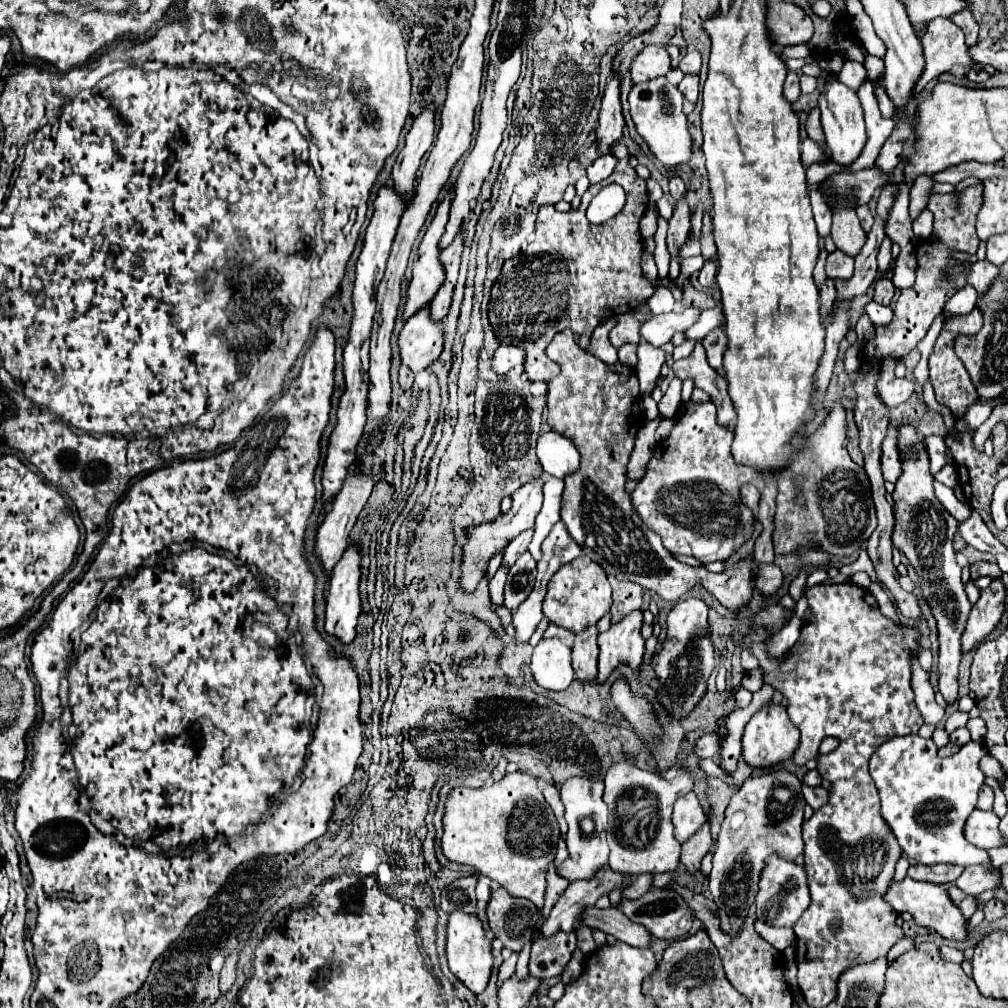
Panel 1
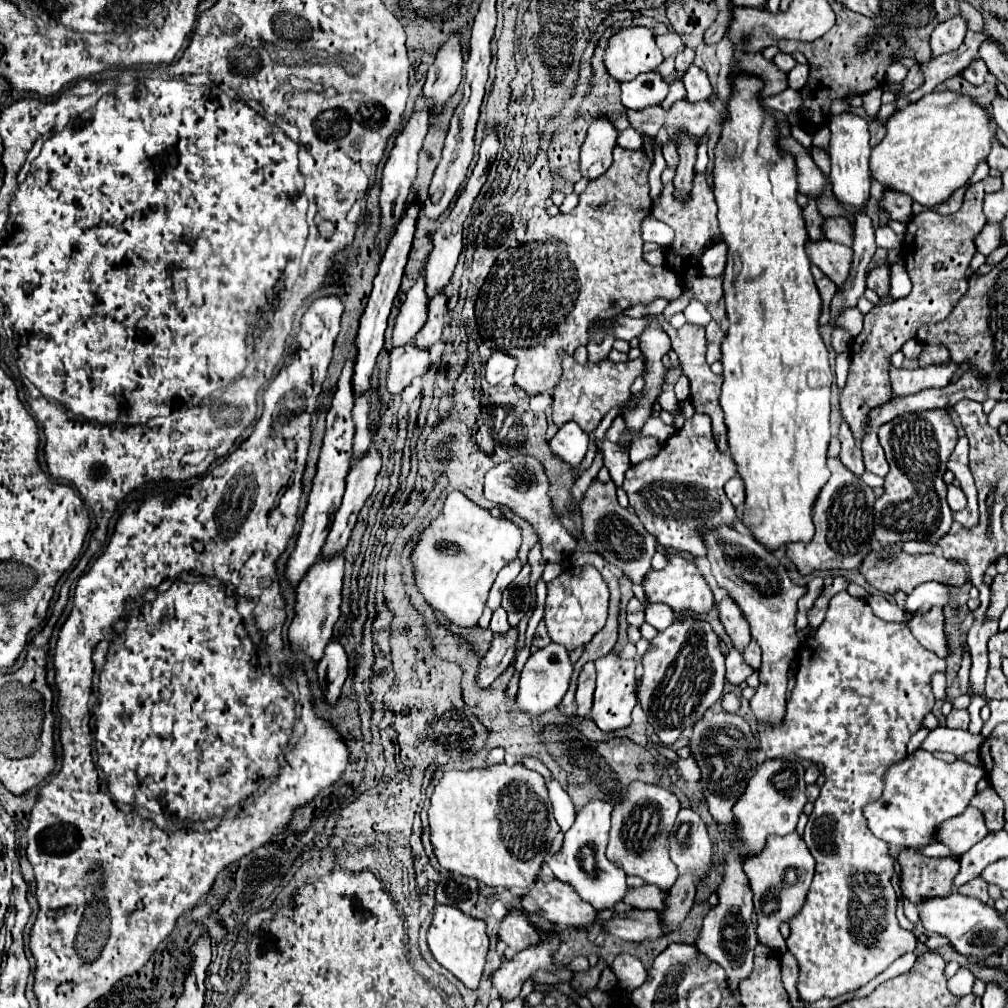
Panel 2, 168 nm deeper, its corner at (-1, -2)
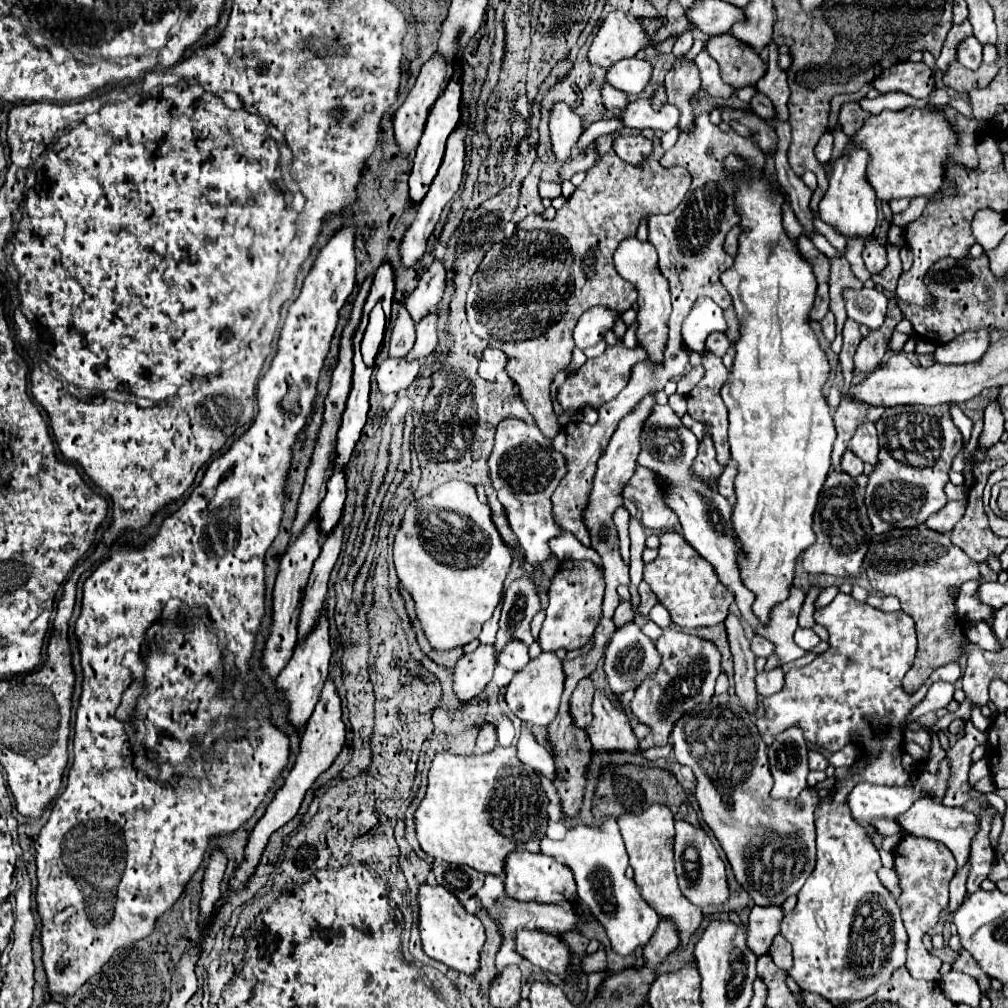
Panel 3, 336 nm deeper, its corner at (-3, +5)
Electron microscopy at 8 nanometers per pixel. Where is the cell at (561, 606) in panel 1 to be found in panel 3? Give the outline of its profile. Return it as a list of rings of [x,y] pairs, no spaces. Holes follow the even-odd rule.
[[[588,565],[586,575],[584,573],[572,575],[570,569],[560,569],[552,577],[548,597],[550,601],[546,607],[546,619],[538,637],[542,651],[558,651],[558,649],[574,651],[584,647],[592,639],[596,625],[602,619],[602,597],[604,597],[602,567]]]

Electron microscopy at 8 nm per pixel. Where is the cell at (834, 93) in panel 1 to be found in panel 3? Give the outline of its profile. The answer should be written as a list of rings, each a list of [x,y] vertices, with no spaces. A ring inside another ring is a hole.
[[[854,145],[852,151],[840,155],[834,163],[830,185],[826,195],[820,201],[820,217],[824,223],[832,225],[844,237],[868,237],[872,235],[878,219],[878,197],[872,185],[866,179],[870,153],[860,145]]]

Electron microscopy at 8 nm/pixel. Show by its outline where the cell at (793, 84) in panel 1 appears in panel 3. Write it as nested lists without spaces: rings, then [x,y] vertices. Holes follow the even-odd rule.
[[[732,35],[710,37],[706,51],[720,65],[724,83],[732,85],[736,91],[756,85],[766,75],[766,61],[750,45],[734,39]]]

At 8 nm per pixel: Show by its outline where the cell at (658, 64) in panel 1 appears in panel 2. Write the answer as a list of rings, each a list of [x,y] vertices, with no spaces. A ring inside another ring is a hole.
[[[642,26],[620,28],[608,38],[604,50],[604,66],[608,74],[620,82],[656,70],[662,60],[664,56],[656,46],[654,34]]]

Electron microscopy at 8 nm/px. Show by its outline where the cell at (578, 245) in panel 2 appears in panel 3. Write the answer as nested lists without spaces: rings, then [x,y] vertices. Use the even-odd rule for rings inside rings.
[[[624,127],[618,131],[618,135],[626,135],[626,137],[644,135],[646,139],[652,141],[654,149],[640,165],[632,165],[622,161],[612,149],[614,135],[598,137],[596,145],[600,151],[600,163],[586,173],[584,183],[574,189],[572,197],[564,203],[564,207],[556,213],[556,217],[546,219],[542,215],[528,215],[524,221],[520,221],[510,239],[496,243],[486,253],[484,261],[480,263],[474,275],[472,287],[468,291],[468,301],[466,301],[468,325],[480,339],[488,341],[490,347],[498,347],[508,355],[506,371],[512,377],[512,381],[518,383],[526,409],[532,413],[538,429],[546,437],[554,437],[558,433],[556,415],[552,411],[550,385],[554,375],[558,371],[564,371],[572,361],[572,349],[574,349],[572,331],[580,315],[594,305],[604,305],[618,313],[624,313],[638,299],[636,287],[628,283],[626,279],[622,279],[612,267],[612,255],[616,247],[626,237],[636,235],[636,229],[644,217],[674,211],[682,203],[684,195],[690,191],[688,171],[684,171],[682,167],[664,169],[660,165],[660,157],[664,155],[664,149],[660,147],[660,139],[654,135],[654,131],[636,131],[636,129]]]

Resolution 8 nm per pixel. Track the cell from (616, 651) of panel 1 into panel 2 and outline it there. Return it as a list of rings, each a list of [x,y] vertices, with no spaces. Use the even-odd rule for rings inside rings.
[[[608,654],[596,660],[596,690],[594,690],[594,706],[590,718],[602,732],[614,732],[618,728],[630,726],[630,712],[638,704],[636,700],[636,678],[634,678],[634,662],[622,660],[616,654]]]

